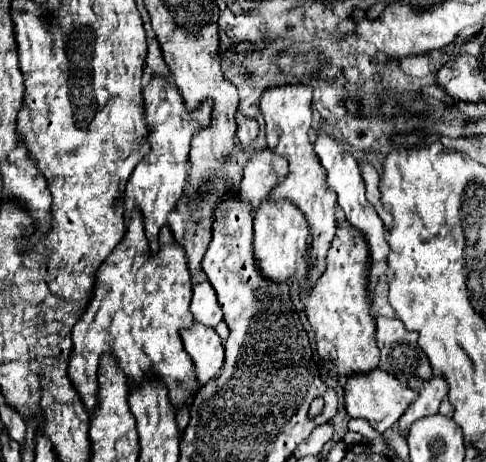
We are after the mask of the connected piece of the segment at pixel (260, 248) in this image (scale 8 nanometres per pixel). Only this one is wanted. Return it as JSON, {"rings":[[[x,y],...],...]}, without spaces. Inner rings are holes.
{"rings":[[[264,201],[262,207],[256,209],[254,217],[254,239],[252,239],[252,249],[254,249],[254,259],[256,267],[272,283],[286,283],[292,275],[298,271],[300,259],[306,257],[308,251],[308,223],[298,211],[298,207],[290,201]]]}

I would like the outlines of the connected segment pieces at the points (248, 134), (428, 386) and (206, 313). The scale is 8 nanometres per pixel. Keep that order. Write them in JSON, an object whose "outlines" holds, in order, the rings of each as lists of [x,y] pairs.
{"outlines":[[[[240,119],[240,123],[238,123],[238,139],[240,139],[244,151],[248,151],[250,143],[254,139],[258,139],[258,131],[260,129],[258,129],[258,123],[254,119]]],[[[432,377],[426,381],[420,389],[420,397],[406,409],[402,419],[398,421],[398,433],[406,439],[406,431],[410,431],[410,425],[422,417],[436,415],[440,401],[448,395],[448,383],[442,377]]],[[[208,281],[194,285],[194,295],[190,303],[190,311],[194,315],[194,321],[204,323],[206,327],[214,327],[222,321],[222,309],[216,299],[216,291]]]]}

